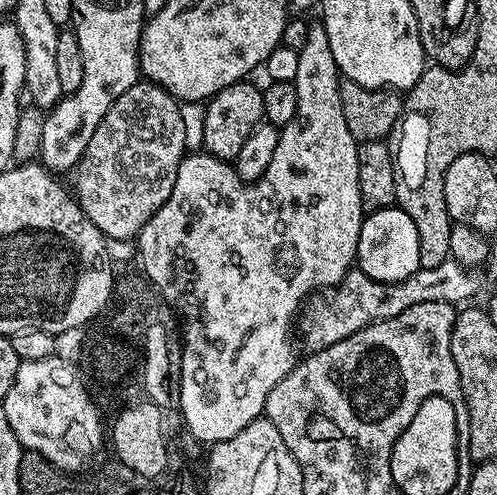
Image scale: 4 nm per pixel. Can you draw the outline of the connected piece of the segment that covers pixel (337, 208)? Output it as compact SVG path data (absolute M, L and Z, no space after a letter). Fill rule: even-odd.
M315 22L310 25L309 38L305 46L298 49L297 78L293 82L297 90L297 114L293 114L293 122L289 122L281 129L277 151L273 153L273 162L269 162L269 170L265 170L261 178L248 182L236 174L234 163L216 156L208 156L206 151L195 150L184 155L181 166L177 170L177 182L173 182L173 194L169 194L165 206L161 206L161 210L157 210L157 214L153 214L149 222L145 222L137 237L139 260L143 263L144 274L148 276L146 279L153 285L155 292L170 306L181 325L179 411L186 431L188 428L192 438L200 440L204 446L223 442L225 438L233 438L237 430L245 430L249 422L260 419L264 415L269 390L273 390L273 386L277 386L277 382L281 382L281 378L285 378L285 374L289 374L289 370L297 363L291 327L294 324L296 327L297 317L305 301L312 294L320 290L330 290L341 283L356 263L357 238L361 234L361 222L365 215L361 202L361 186L357 182L359 144L353 138L353 134L349 134L349 125L345 122L345 110L341 110L339 93L341 73L337 62L333 62L333 50L329 50L329 34L325 34L322 23Z

